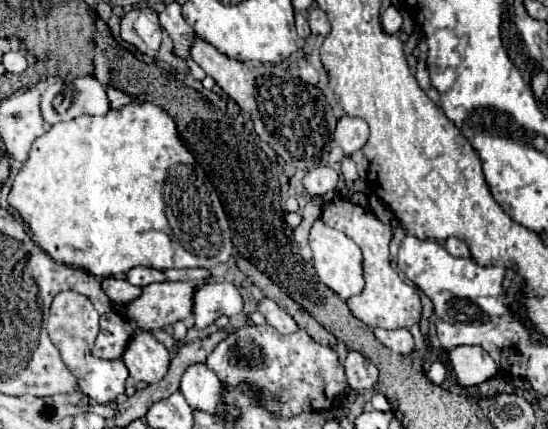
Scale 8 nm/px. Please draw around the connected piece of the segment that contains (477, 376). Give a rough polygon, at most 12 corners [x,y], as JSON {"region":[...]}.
{"region":[[480,346],[448,354],[460,386],[478,386],[498,374]]}

